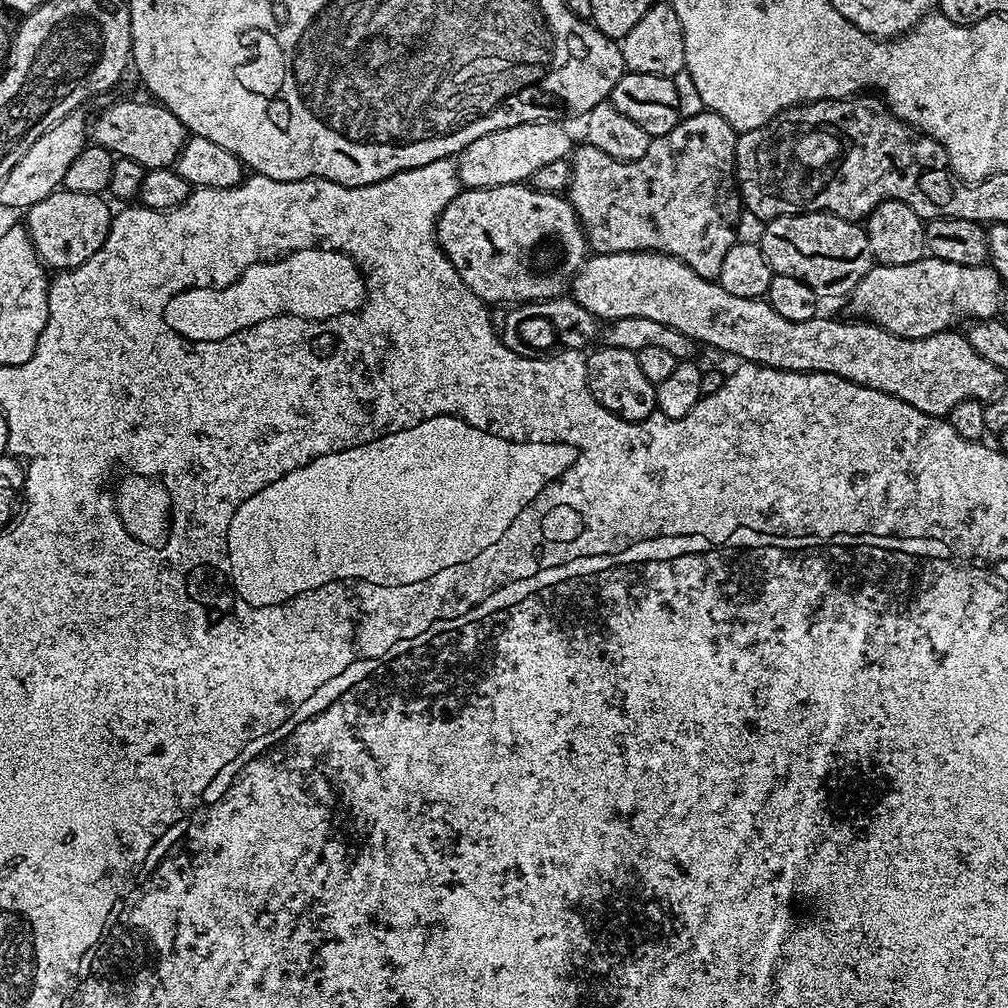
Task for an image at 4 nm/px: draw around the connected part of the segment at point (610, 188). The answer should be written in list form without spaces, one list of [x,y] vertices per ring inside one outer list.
[[[699,110],[693,116],[685,115],[679,124],[670,130],[670,134],[652,137],[650,150],[637,160],[615,160],[610,158],[610,154],[602,154],[598,146],[587,142],[580,142],[573,147],[570,153],[570,163],[572,165],[572,180],[566,189],[567,199],[571,200],[572,208],[576,211],[576,216],[580,219],[580,224],[584,227],[584,236],[588,239],[588,247],[593,253],[601,252],[662,252],[666,256],[678,258],[690,270],[694,270],[702,278],[716,280],[722,270],[722,262],[726,259],[726,250],[730,250],[736,241],[736,223],[742,211],[742,201],[736,182],[736,137],[738,133],[716,112]]]

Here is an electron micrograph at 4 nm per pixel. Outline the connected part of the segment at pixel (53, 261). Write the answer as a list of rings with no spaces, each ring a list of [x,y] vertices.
[[[57,190],[42,198],[42,202],[33,208],[27,209],[28,237],[32,239],[36,253],[49,269],[71,270],[98,254],[102,242],[106,242],[108,231],[112,229],[114,212],[113,209],[108,209],[107,203],[109,201],[103,195],[94,192],[74,194]]]

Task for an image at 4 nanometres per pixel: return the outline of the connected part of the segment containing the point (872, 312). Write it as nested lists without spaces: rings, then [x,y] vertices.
[[[928,256],[906,266],[876,264],[847,297],[851,315],[863,318],[907,340],[949,331],[965,322],[993,319],[1000,311],[1002,281],[992,265],[958,266]]]

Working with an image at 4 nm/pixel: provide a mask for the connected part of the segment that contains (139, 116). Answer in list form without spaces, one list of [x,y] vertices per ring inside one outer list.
[[[120,100],[102,109],[96,121],[93,119],[90,124],[91,143],[97,148],[105,148],[113,157],[130,158],[146,170],[173,167],[190,133],[170,109],[159,102],[144,100]]]

